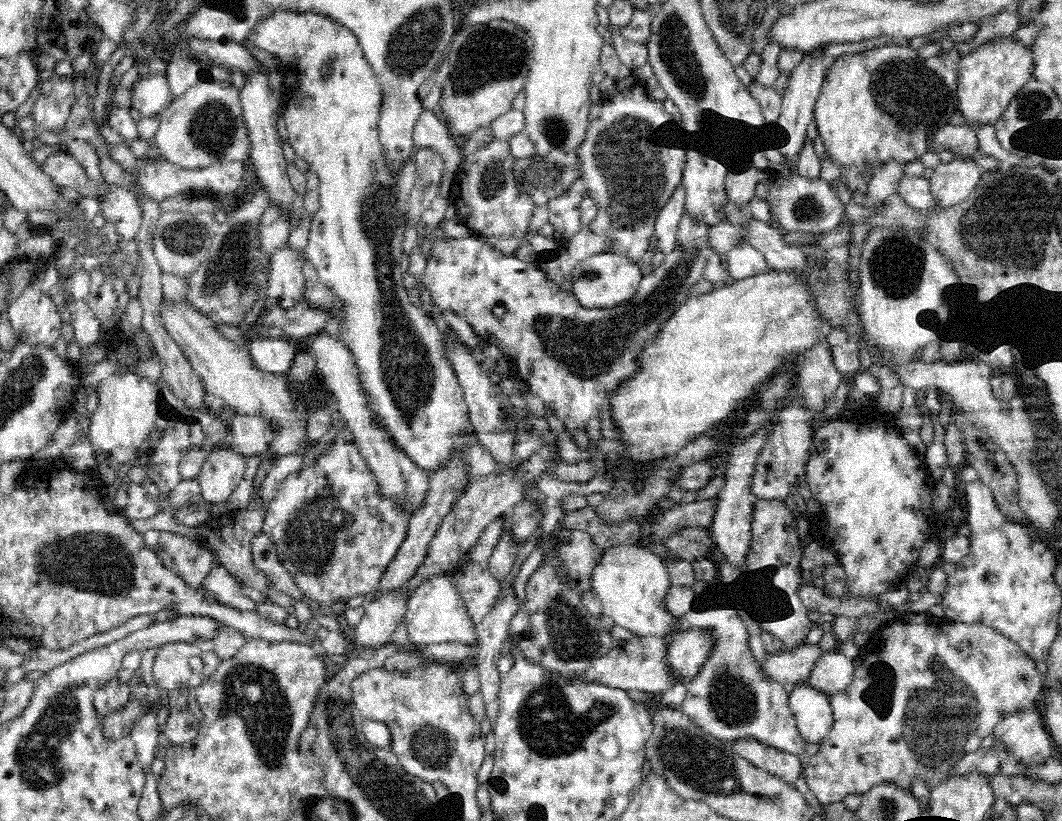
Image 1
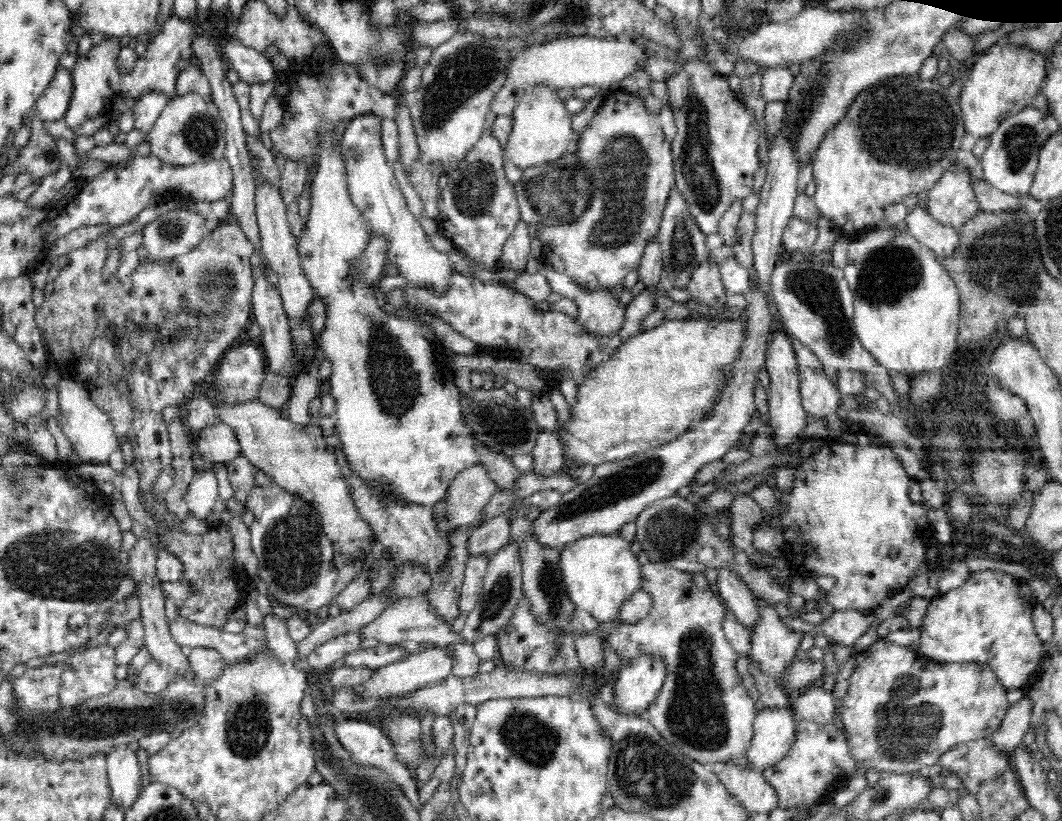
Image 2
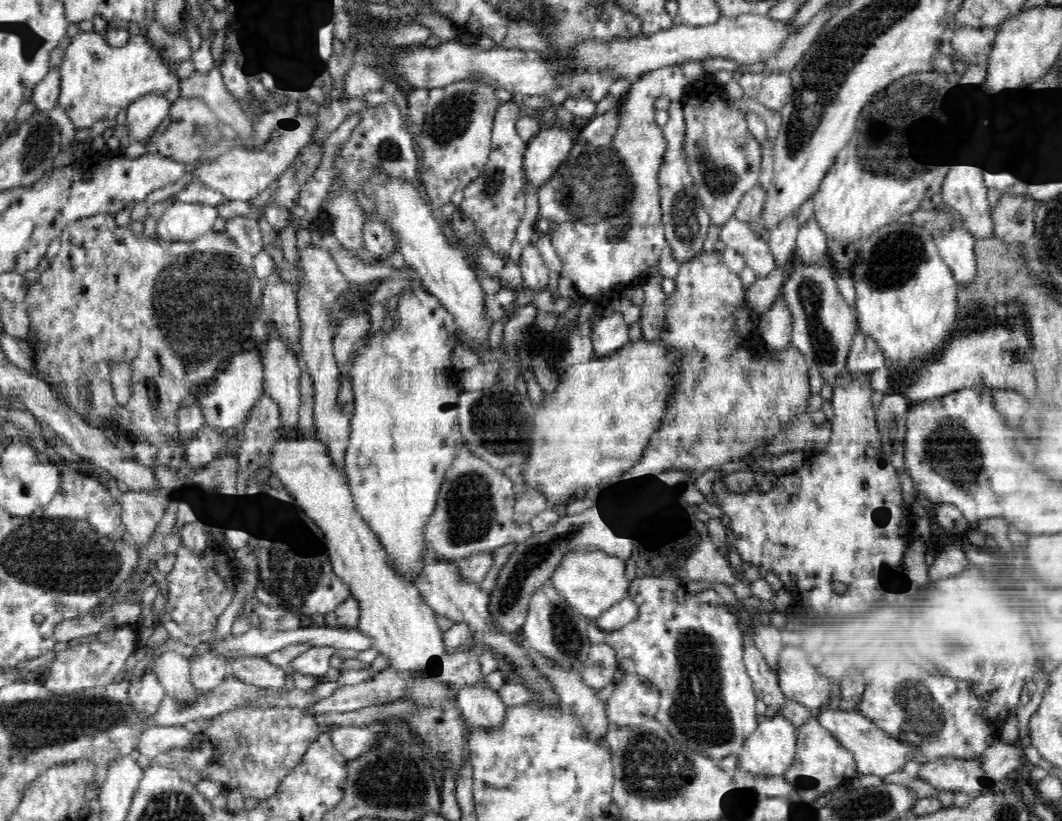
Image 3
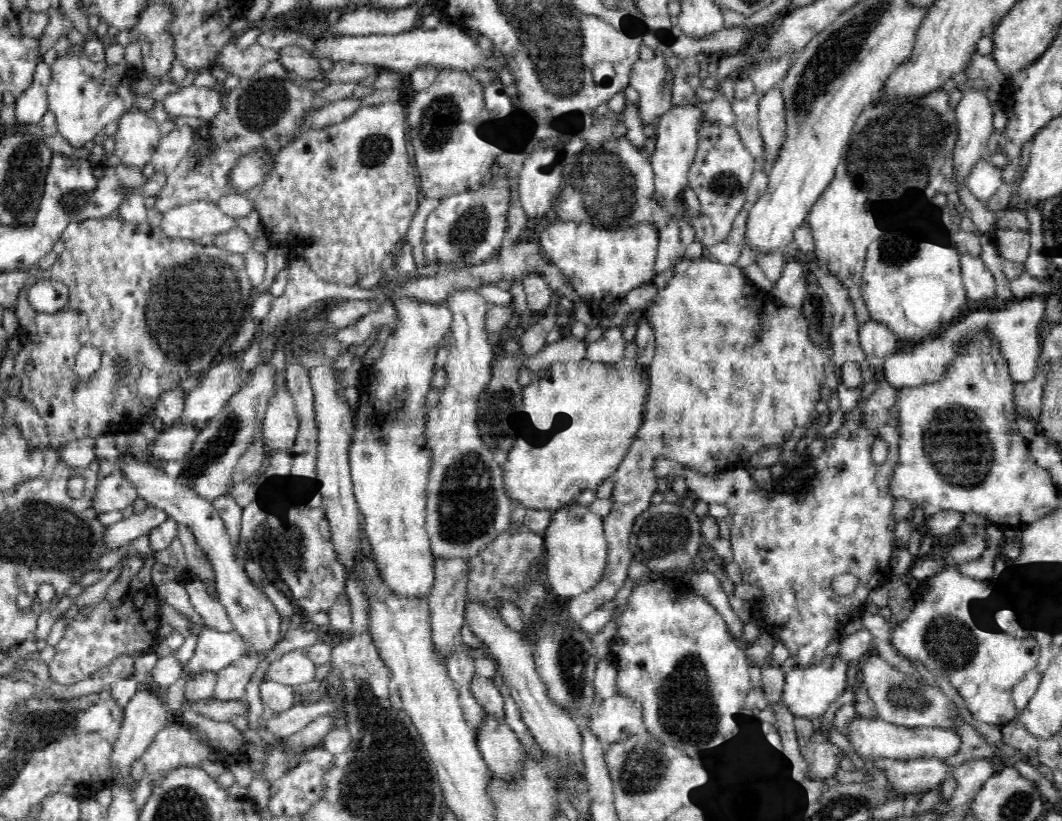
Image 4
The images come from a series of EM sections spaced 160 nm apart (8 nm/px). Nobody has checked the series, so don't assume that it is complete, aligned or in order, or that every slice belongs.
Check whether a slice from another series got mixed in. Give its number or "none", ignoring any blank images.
none

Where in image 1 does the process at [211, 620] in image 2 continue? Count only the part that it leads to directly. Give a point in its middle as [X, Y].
[230, 540]

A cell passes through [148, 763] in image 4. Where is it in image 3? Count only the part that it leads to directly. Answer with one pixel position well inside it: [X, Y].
[156, 740]

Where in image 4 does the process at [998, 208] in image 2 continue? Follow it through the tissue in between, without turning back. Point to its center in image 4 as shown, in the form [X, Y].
[1013, 244]

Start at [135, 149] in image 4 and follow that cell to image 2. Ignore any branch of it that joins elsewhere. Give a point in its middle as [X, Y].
[148, 109]

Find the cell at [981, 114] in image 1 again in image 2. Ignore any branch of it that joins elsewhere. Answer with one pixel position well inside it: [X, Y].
[1005, 78]

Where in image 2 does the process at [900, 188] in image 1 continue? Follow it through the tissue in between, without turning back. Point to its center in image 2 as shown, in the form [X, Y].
[942, 239]

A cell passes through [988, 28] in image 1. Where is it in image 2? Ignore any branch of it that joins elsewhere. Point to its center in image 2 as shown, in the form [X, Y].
[1043, 39]

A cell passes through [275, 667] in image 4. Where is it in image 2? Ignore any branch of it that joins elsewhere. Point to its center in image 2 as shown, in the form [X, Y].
[321, 659]

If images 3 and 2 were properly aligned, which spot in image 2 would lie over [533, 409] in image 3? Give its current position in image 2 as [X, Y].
[530, 400]

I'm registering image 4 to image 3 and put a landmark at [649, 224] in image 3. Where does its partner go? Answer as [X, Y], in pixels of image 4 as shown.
[648, 228]

